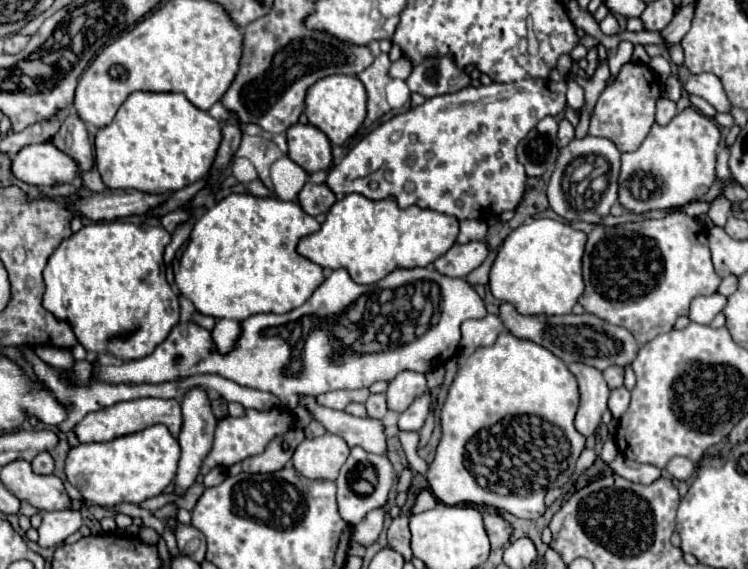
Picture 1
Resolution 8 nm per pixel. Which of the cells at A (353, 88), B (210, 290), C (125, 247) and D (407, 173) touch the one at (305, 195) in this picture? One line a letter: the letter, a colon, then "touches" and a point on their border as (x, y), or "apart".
A: apart
B: touches (304, 210)
C: apart
D: touches (331, 190)

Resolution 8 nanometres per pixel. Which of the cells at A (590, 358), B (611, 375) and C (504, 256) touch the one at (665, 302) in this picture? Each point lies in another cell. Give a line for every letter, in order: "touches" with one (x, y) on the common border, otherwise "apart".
A: touches (615, 325)
B: apart
C: touches (581, 268)

